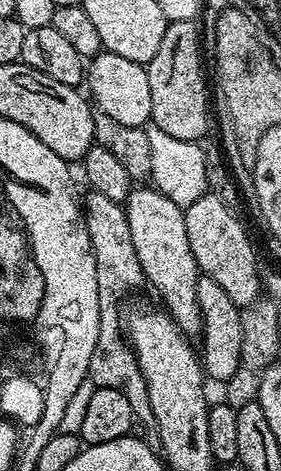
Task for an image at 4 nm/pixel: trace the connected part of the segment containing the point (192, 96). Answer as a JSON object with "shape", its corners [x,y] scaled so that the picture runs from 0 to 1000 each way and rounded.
{"shape":[[[619,42],[591,49],[580,89],[552,123],[523,138],[523,174],[537,174],[537,261],[609,293],[715,301],[751,263],[751,212],[730,180],[730,136],[715,130],[722,96],[715,53],[701,42]]]}

